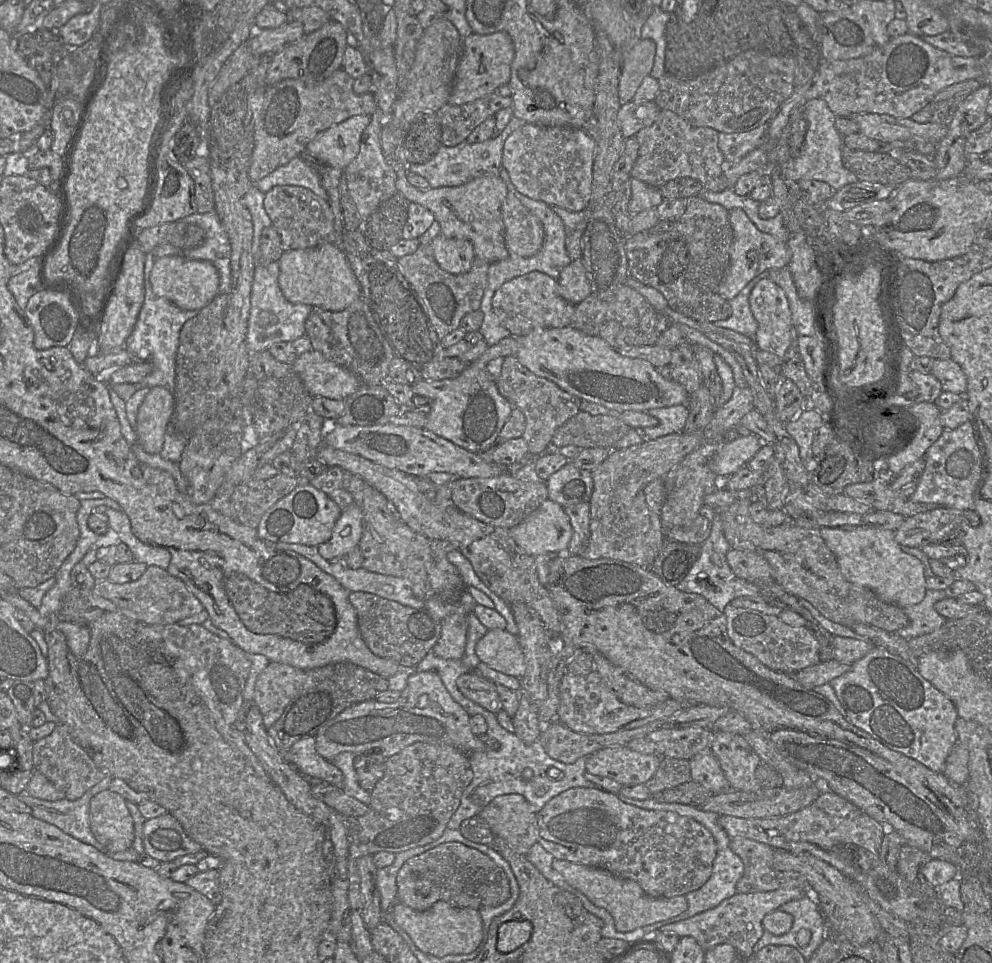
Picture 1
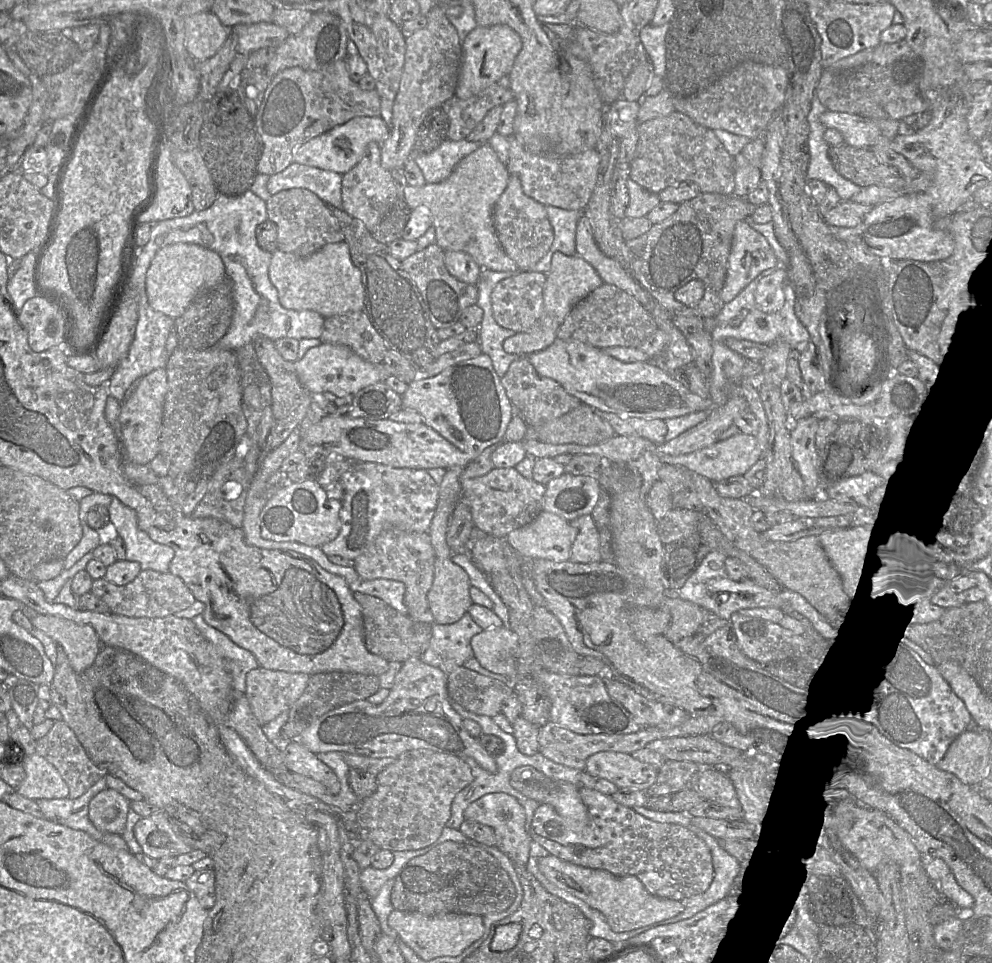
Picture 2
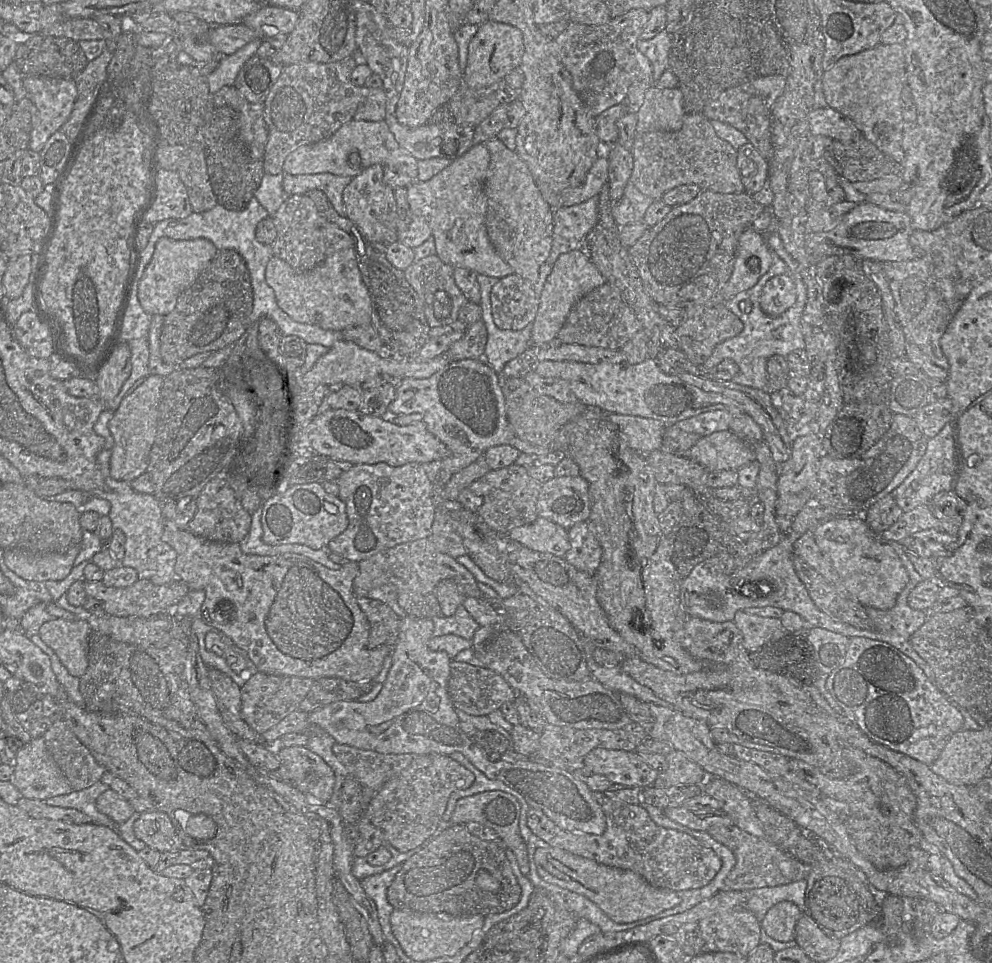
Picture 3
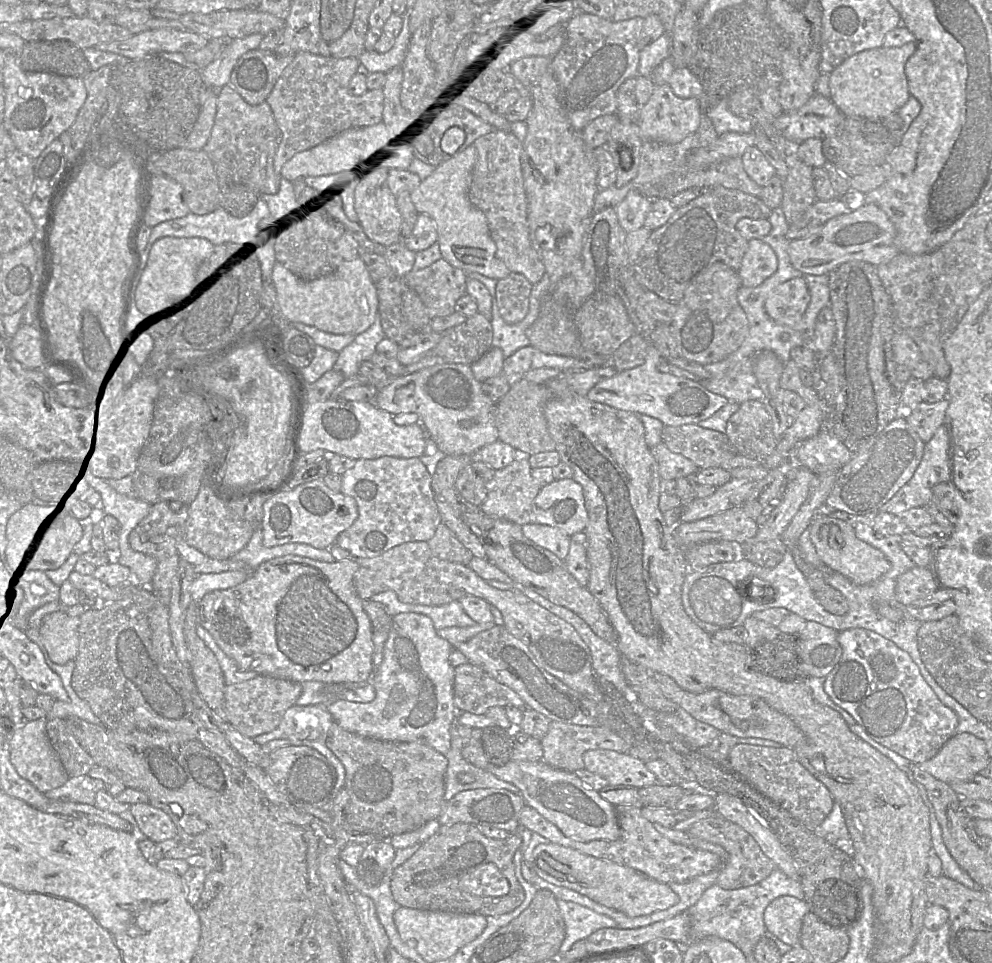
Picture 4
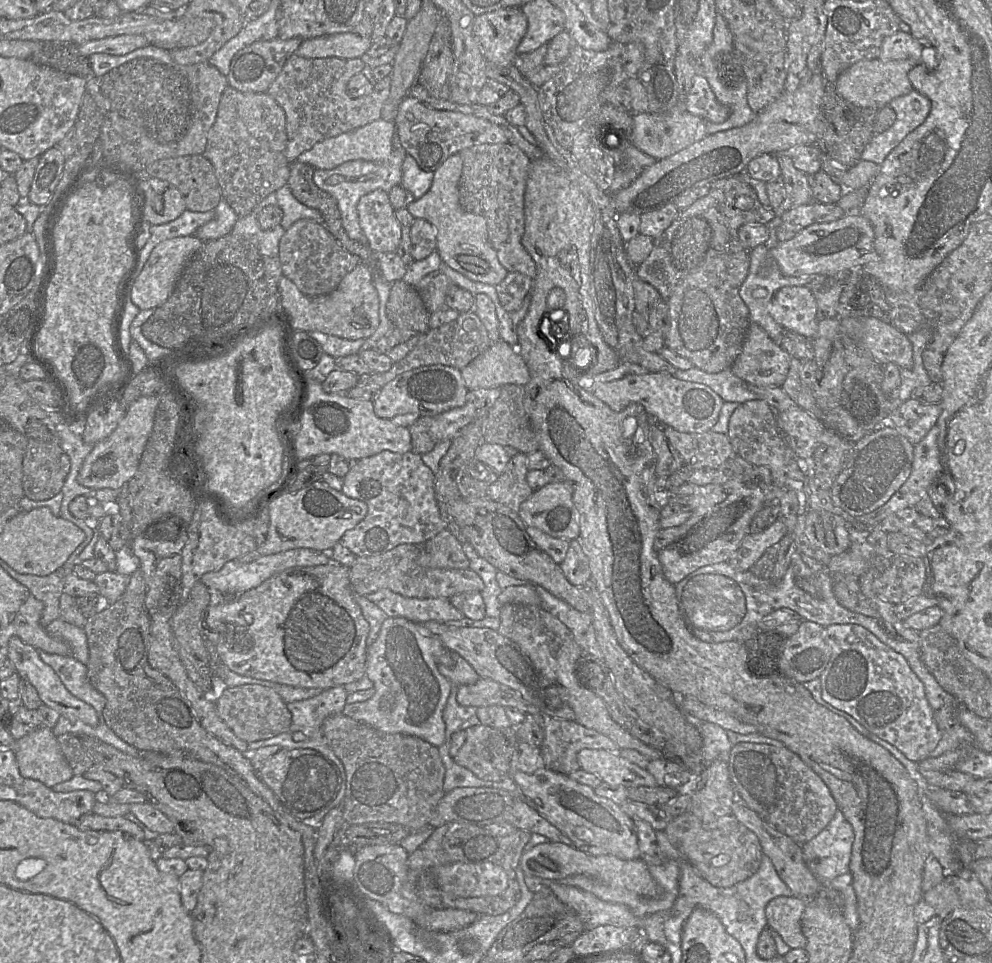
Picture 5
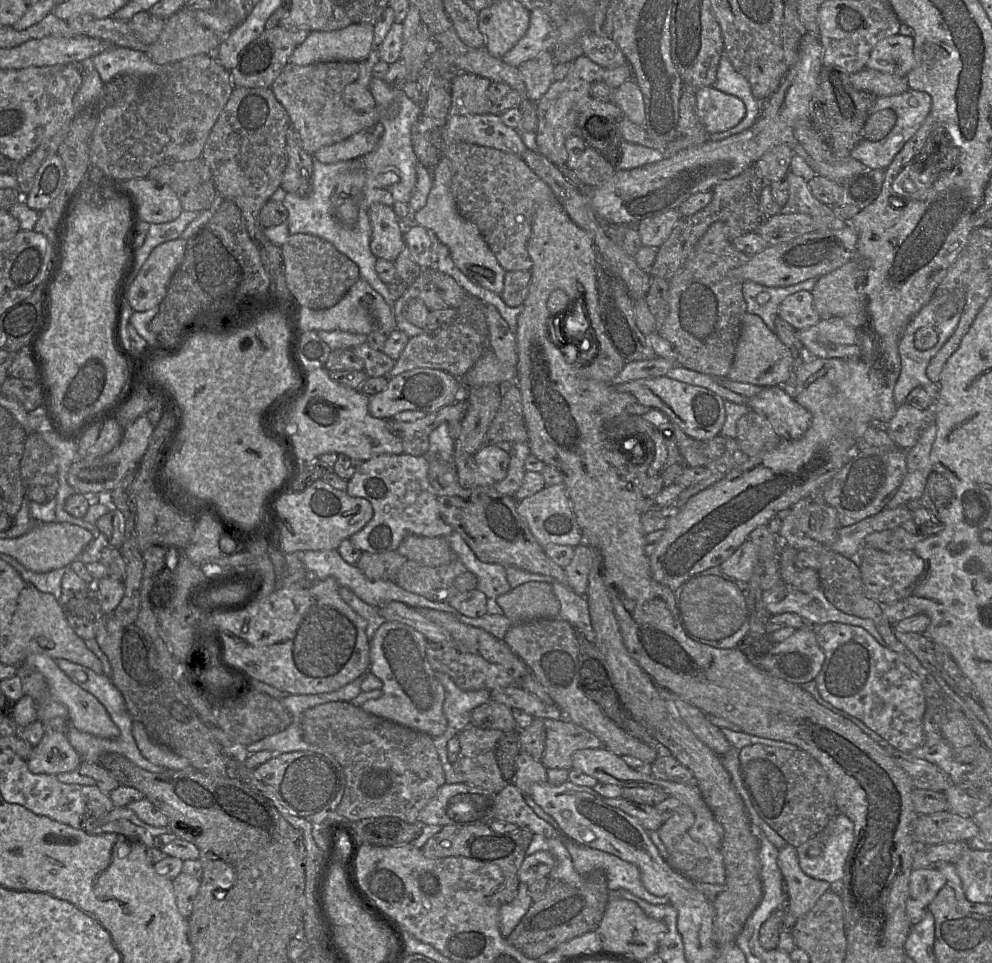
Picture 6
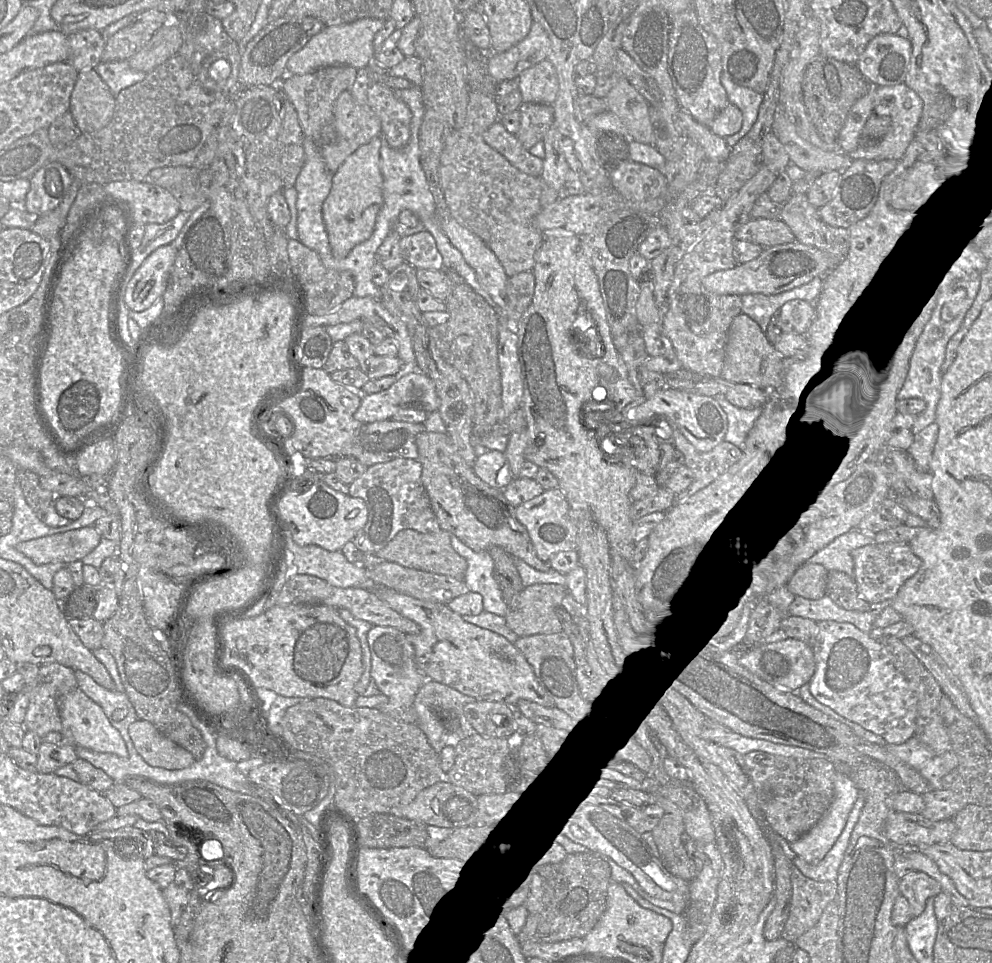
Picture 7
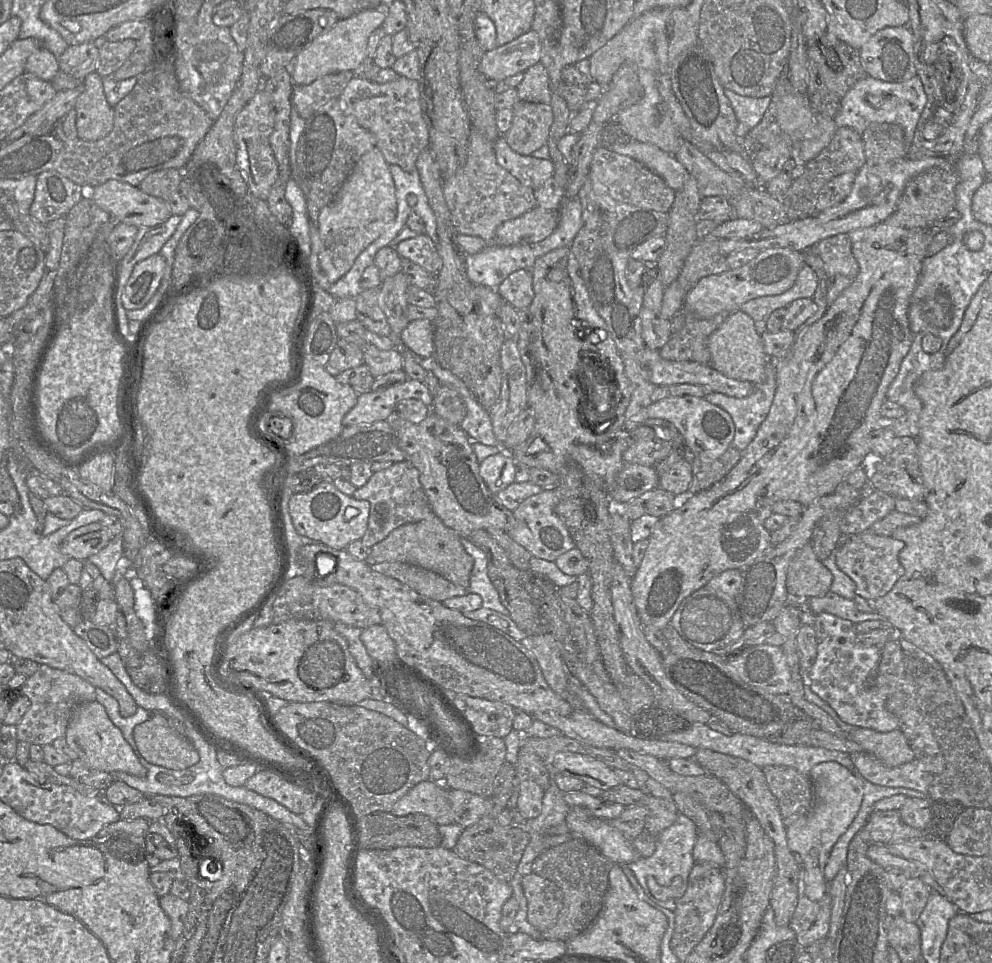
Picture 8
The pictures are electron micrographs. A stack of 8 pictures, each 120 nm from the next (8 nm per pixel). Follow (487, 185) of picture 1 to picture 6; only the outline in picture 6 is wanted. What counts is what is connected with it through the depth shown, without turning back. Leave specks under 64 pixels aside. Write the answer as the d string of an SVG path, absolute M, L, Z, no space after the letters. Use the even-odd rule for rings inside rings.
M444 155L432 171L432 187L425 206L414 214L413 221L431 229L450 251L455 265L470 281L501 295L506 271L484 240L478 227L460 215L451 193L452 163Z

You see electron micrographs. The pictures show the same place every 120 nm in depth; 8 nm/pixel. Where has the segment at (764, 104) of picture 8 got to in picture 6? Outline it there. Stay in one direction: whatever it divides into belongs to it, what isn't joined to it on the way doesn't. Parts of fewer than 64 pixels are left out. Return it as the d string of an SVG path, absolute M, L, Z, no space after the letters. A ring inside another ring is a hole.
M724 52L720 58L716 80L712 87L742 100L746 108L746 113L742 121L735 127L724 132L709 134L711 141L723 140L738 134L750 128L755 123L761 112L761 102L755 99L749 82L734 69Z

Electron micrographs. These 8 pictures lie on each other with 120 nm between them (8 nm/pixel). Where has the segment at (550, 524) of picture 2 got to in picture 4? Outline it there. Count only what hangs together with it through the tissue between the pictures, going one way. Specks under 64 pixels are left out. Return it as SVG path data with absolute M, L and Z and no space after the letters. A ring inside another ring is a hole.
M532 523L521 527L524 536L535 544L551 551L561 560L566 558L570 548L570 536L561 529L545 524Z

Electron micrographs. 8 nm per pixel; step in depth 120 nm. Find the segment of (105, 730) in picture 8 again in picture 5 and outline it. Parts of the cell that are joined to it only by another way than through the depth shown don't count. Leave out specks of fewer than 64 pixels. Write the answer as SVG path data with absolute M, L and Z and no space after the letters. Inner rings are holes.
M12 636L8 643L8 660L10 660L21 678L27 679L38 691L43 704L56 710L70 721L82 721L92 727L96 727L99 718L96 710L86 702L73 696L60 680L55 671L42 661L40 655L33 646L24 643L19 637Z

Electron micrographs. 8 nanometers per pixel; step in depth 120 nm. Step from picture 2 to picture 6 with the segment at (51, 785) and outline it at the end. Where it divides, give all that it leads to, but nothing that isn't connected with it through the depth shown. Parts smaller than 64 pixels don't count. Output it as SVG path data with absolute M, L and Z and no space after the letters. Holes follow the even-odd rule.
M65 733L44 734L39 744L32 747L27 760L32 773L49 775L76 771L81 763Z

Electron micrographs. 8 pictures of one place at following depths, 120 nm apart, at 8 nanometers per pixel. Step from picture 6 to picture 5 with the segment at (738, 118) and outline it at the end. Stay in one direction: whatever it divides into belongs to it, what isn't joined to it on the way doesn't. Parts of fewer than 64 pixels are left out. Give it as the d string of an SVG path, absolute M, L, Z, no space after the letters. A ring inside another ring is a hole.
M701 72L694 75L692 87L683 104L687 112L713 123L722 123L731 114L728 106L718 102L707 78Z

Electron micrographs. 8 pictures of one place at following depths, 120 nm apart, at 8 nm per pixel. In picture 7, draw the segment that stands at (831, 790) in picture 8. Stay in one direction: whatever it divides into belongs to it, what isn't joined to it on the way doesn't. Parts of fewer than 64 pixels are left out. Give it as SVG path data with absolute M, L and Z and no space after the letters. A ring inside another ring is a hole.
M835 772L834 798L828 810L806 834L790 843L796 855L810 864L820 862L841 835L859 794L848 776Z

